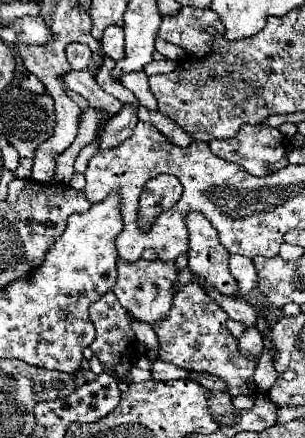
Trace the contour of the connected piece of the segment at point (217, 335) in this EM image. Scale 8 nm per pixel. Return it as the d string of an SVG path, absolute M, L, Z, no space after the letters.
M185 283L175 299L173 305L159 325L153 325L157 333L157 349L159 349L159 359L173 363L185 371L199 371L199 373L209 373L225 381L227 393L231 397L237 395L253 395L257 391L257 385L253 381L253 371L255 371L255 359L243 357L239 353L237 337L231 335L231 331L225 325L227 313L217 303L211 303L207 295L203 295L203 289L197 283Z

